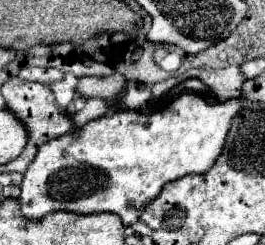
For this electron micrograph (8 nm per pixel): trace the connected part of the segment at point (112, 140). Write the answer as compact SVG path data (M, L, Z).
M184 92L164 110L158 110L154 114L142 114L138 110L120 110L110 116L90 120L86 126L72 130L70 134L64 134L60 138L54 138L46 142L42 150L38 150L20 184L22 192L18 200L22 204L22 214L28 220L38 220L54 210L66 210L76 214L110 212L118 214L124 226L132 226L140 218L142 210L154 198L158 198L164 184L188 174L206 174L214 166L214 162L222 154L222 146L232 126L232 118L240 112L242 104L248 102L248 98L240 96L226 102L208 104L200 94Z

